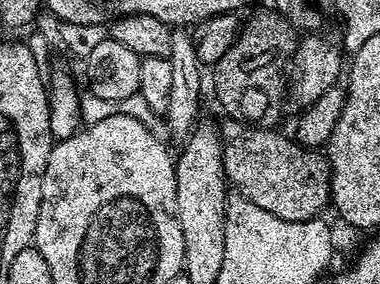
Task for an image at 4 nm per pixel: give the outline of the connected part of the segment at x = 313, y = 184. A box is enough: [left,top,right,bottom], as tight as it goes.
[220,118,330,221]

